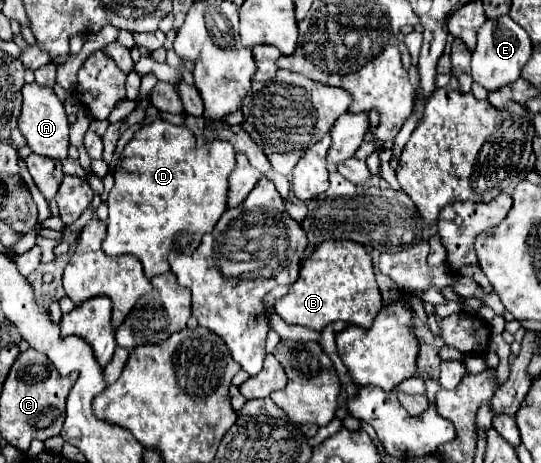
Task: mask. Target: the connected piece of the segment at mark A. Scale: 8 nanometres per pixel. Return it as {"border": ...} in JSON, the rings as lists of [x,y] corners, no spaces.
{"border":[[[36,82],[26,84],[22,88],[22,96],[24,96],[24,102],[22,102],[22,114],[18,118],[18,128],[20,128],[22,136],[26,138],[30,150],[34,154],[40,154],[40,156],[46,156],[46,158],[52,158],[58,162],[66,160],[68,146],[70,146],[70,142],[68,142],[68,118],[66,118],[64,106],[58,100],[58,96],[52,92],[52,88],[40,86]]]}

